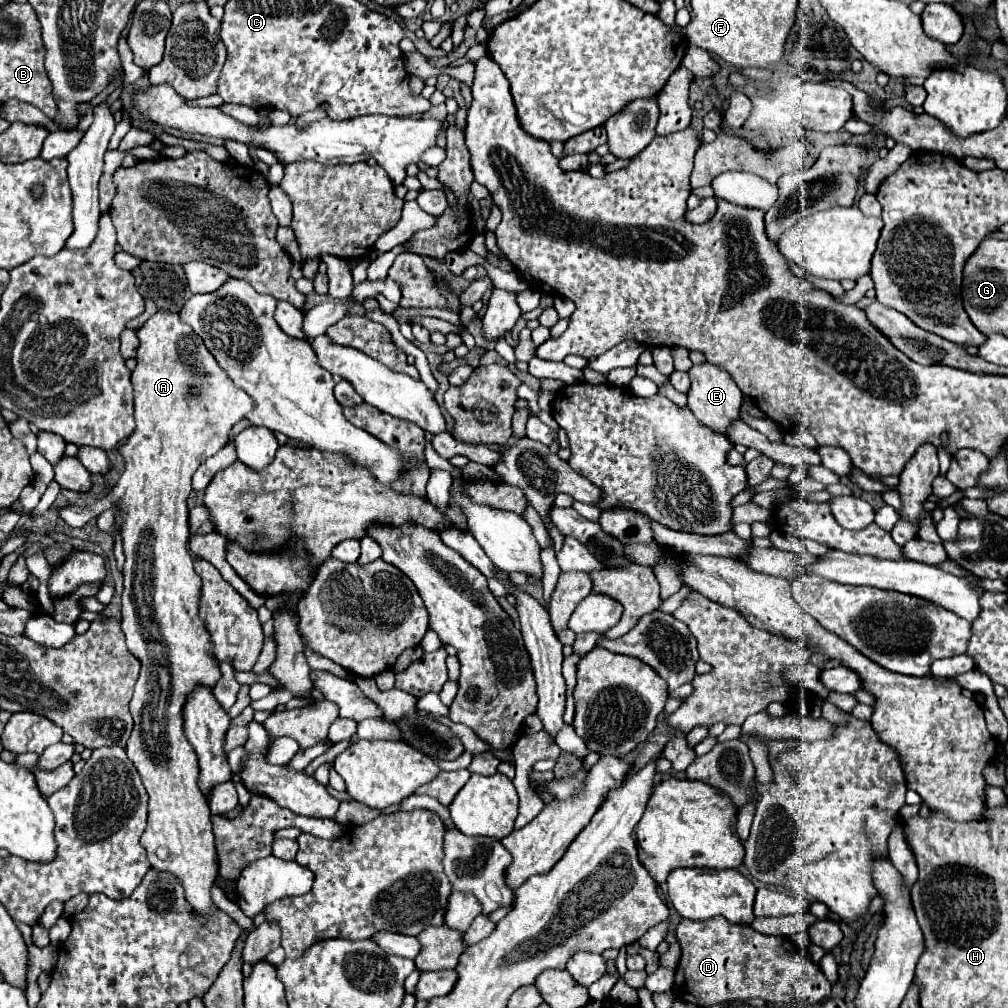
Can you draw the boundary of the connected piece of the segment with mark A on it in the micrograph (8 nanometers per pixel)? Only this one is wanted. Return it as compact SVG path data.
M160 310L146 320L142 328L136 330L140 340L136 352L136 368L130 374L134 386L134 410L136 410L136 430L120 448L126 460L126 470L122 472L118 484L104 498L80 508L64 506L58 508L60 518L70 526L80 528L90 518L96 518L102 510L120 508L124 520L120 526L122 546L124 546L124 592L122 592L122 632L126 636L126 646L134 654L142 668L138 684L130 700L130 714L134 718L134 730L128 738L126 752L134 762L142 784L148 792L148 826L140 838L140 844L148 852L148 860L156 870L168 870L182 882L186 890L186 900L196 912L210 912L214 902L210 898L210 888L216 882L216 846L210 822L210 806L202 792L198 790L198 758L194 748L184 736L182 708L196 686L214 688L220 680L220 668L214 660L214 646L202 618L198 616L200 602L200 576L194 572L192 556L186 548L190 528L188 528L188 508L186 498L190 494L192 474L198 470L206 458L214 456L228 442L230 428L242 420L252 408L252 398L234 386L226 372L214 362L214 356L206 350L202 338L180 320L178 314Z

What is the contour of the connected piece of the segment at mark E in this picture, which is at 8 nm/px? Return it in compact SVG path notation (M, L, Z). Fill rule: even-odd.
M704 362L700 366L692 366L688 376L692 380L692 388L688 392L688 408L698 418L698 422L702 422L702 426L712 428L714 432L726 436L730 422L736 422L740 418L740 406L742 406L740 388L734 384L734 380L730 378L728 372L720 370L718 366L712 366L708 362Z

